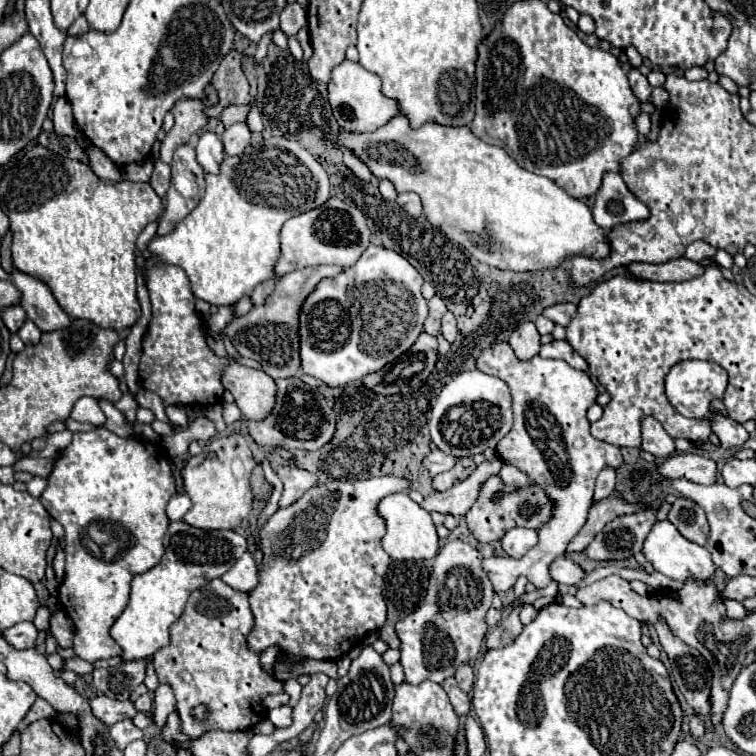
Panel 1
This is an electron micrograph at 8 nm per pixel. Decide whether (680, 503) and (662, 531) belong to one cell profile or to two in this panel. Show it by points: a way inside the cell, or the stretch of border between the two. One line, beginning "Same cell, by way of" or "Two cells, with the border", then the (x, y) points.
Two cells, with the border (667, 519), (687, 540), (705, 547)

